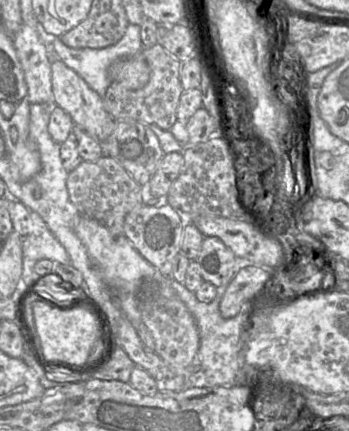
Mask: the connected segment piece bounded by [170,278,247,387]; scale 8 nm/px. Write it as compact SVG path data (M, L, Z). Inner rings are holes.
M170 279L170 285L178 298L185 304L195 318L199 329L200 346L198 360L202 371L203 387L234 386L247 383L242 368L242 331L245 326L245 310L243 305L240 312L229 319L221 316L219 304L227 286L217 287L217 296L209 303L200 302L193 292L189 291L182 283Z

